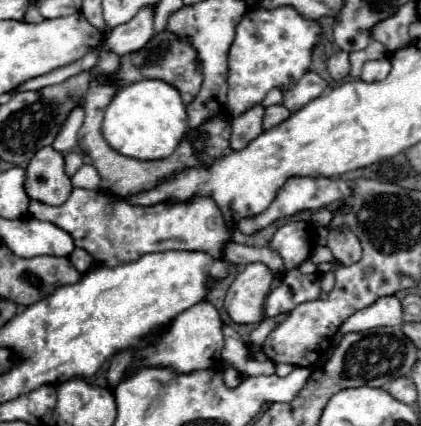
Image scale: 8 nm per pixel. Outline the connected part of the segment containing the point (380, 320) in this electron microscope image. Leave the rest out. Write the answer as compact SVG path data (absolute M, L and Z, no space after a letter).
M392 294L392 296L384 296L380 300L376 300L374 304L370 304L368 308L362 308L360 312L352 314L336 332L334 336L334 346L340 342L340 338L348 332L362 332L362 330L370 330L376 326L400 326L402 320L402 304L400 300Z

